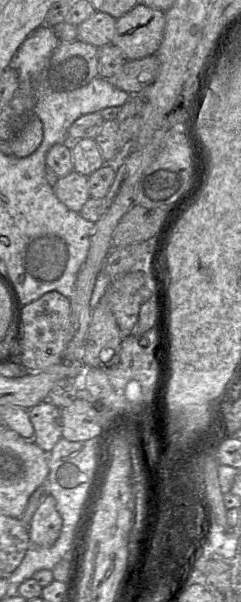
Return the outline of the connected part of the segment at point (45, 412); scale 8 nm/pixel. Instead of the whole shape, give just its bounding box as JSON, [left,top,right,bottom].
[28,401,62,453]

